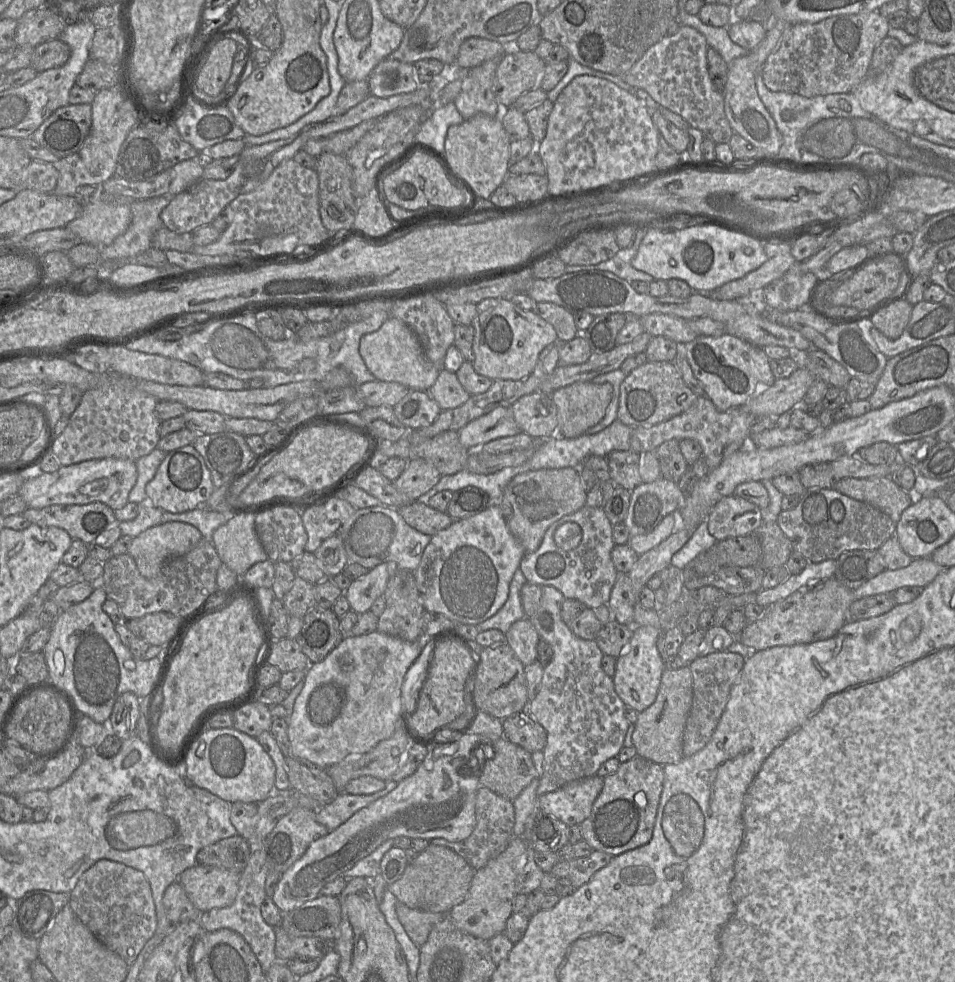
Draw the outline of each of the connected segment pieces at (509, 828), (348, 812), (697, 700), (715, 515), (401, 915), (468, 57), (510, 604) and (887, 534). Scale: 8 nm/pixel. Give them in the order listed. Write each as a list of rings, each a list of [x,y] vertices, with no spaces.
[[[483,786],[479,787],[476,794],[475,813],[476,826],[468,838],[458,842],[435,838],[430,843],[452,849],[477,871],[485,867],[491,859],[498,856],[514,837],[515,813],[513,801],[501,797]]]
[[[386,780],[384,789],[368,795],[339,792],[331,803],[316,811],[316,820],[332,831],[346,822],[358,810],[391,792],[397,784],[394,780]]]
[[[729,651],[699,656],[689,664],[693,679],[693,702],[683,738],[683,757],[700,751],[709,742],[729,700],[731,688],[740,675],[746,658]]]
[[[731,495],[714,505],[707,521],[709,533],[721,541],[754,534],[763,518],[762,511],[756,504]]]
[[[397,902],[396,913],[406,933],[418,947],[426,943],[433,927],[447,915],[413,909],[401,902]]]
[[[478,37],[466,39],[460,46],[456,59],[459,67],[471,69],[491,59],[500,59],[508,47]]]
[[[518,567],[510,582],[506,602],[493,616],[476,625],[479,632],[499,629],[505,634],[515,621],[526,617],[520,597],[521,588],[526,582],[526,578]]]
[[[833,487],[806,489],[796,507],[780,512],[777,523],[790,540],[793,551],[799,552],[810,563],[820,563],[828,559],[836,560],[841,554],[848,551],[878,550],[889,538],[895,535],[897,524],[880,509],[852,499]]]

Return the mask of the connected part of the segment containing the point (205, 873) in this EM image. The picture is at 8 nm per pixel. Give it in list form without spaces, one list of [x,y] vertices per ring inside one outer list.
[[[196,864],[184,870],[176,881],[183,886],[193,905],[201,912],[205,912],[214,908],[227,907],[234,902],[238,892],[240,874],[240,872],[219,867]]]

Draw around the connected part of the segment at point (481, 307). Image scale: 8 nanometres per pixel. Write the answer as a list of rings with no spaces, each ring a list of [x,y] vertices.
[[[487,298],[478,303],[472,326],[473,367],[478,374],[493,381],[528,378],[537,370],[541,351],[548,345],[557,343],[556,330],[550,323],[537,313],[525,311],[504,298]]]

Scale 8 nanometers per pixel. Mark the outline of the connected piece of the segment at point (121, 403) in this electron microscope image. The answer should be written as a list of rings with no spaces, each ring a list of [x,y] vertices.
[[[112,378],[109,386],[84,392],[65,430],[56,436],[52,450],[62,466],[100,458],[136,461],[153,451],[161,439],[161,420],[156,414],[158,400],[140,390],[128,390]]]

